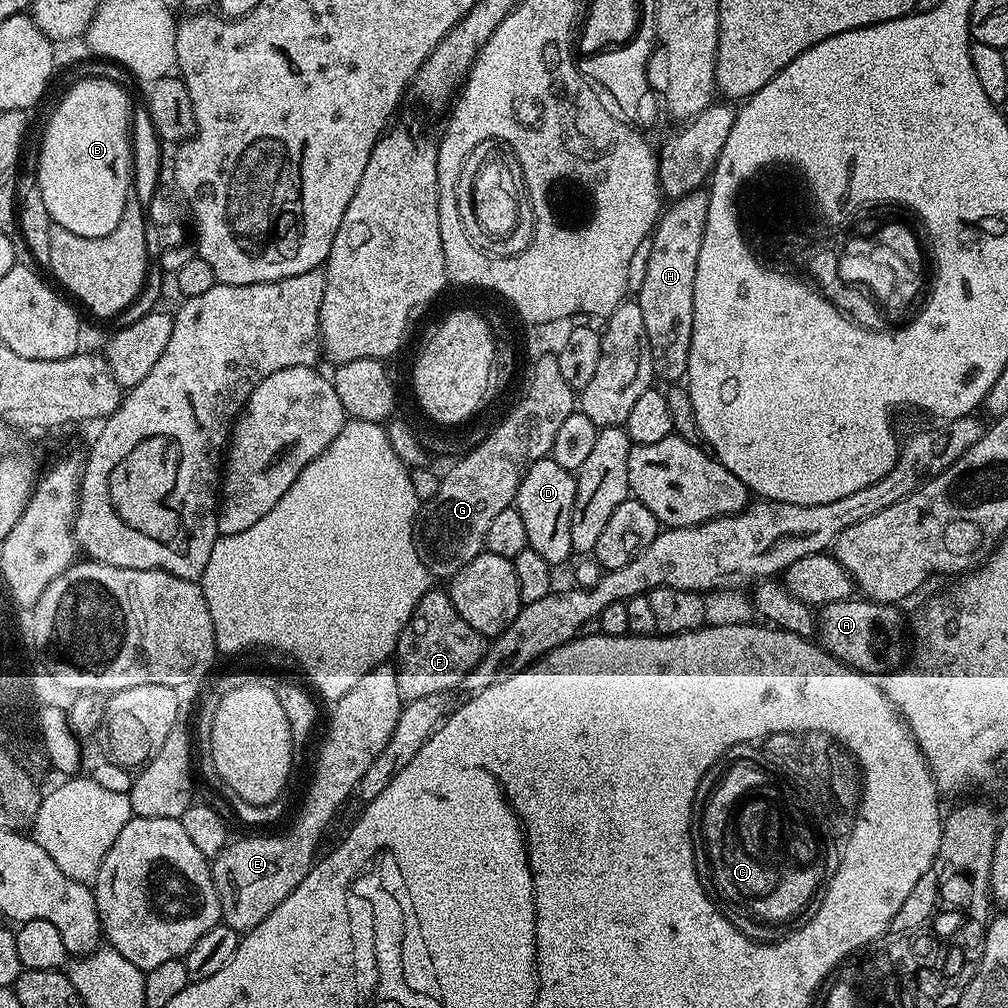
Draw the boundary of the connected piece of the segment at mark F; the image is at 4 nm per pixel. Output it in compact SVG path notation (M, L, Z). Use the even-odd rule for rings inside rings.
M447 591L427 592L418 602L396 643L394 667L401 696L409 701L455 689L464 675L478 666L485 647L486 637L478 634L478 630L474 630L474 626L470 626L458 610L454 610L454 602Z

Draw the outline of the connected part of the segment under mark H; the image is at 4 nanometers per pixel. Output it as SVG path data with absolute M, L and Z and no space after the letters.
M697 190L677 196L672 204L661 211L650 237L650 262L646 262L646 282L642 282L638 303L642 310L642 323L646 326L646 338L652 351L652 370L657 377L668 382L685 379L690 362L690 342L694 330L694 274L698 270L698 253L702 251L702 234L706 234L706 214L710 214L710 198L707 191Z

